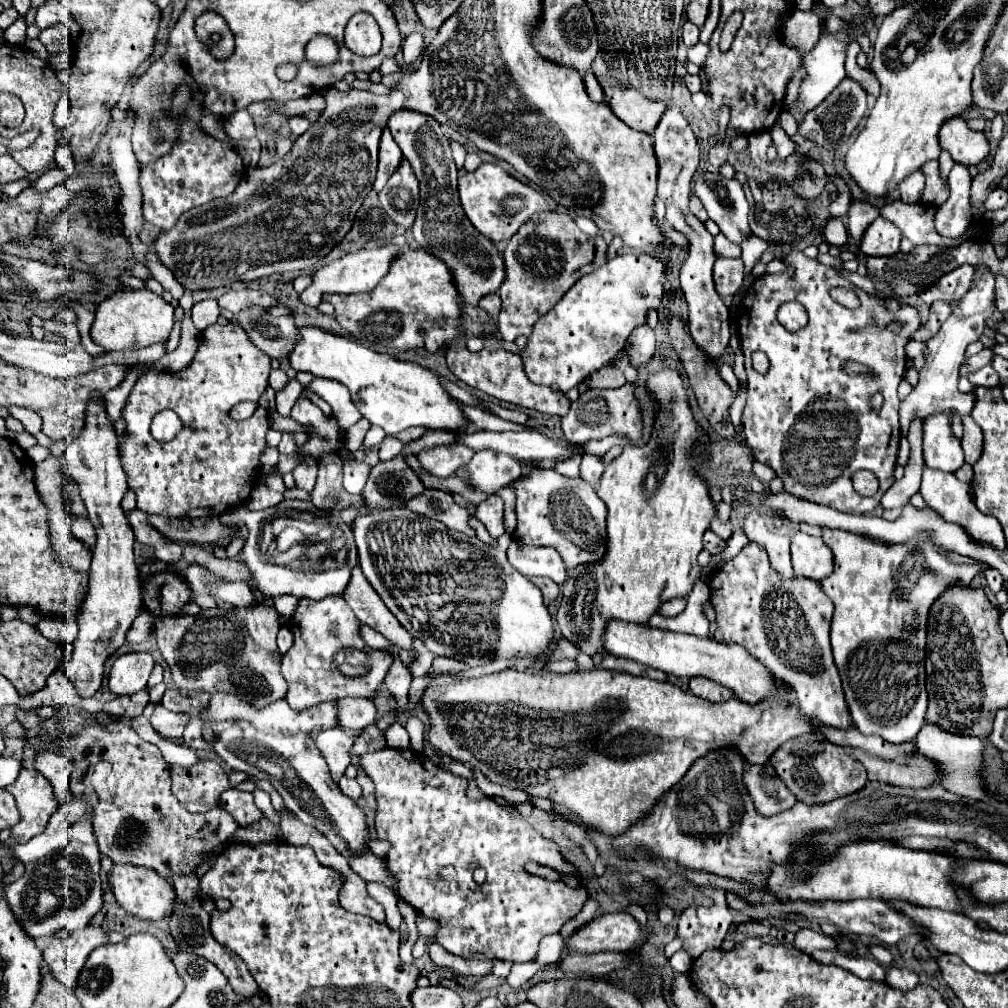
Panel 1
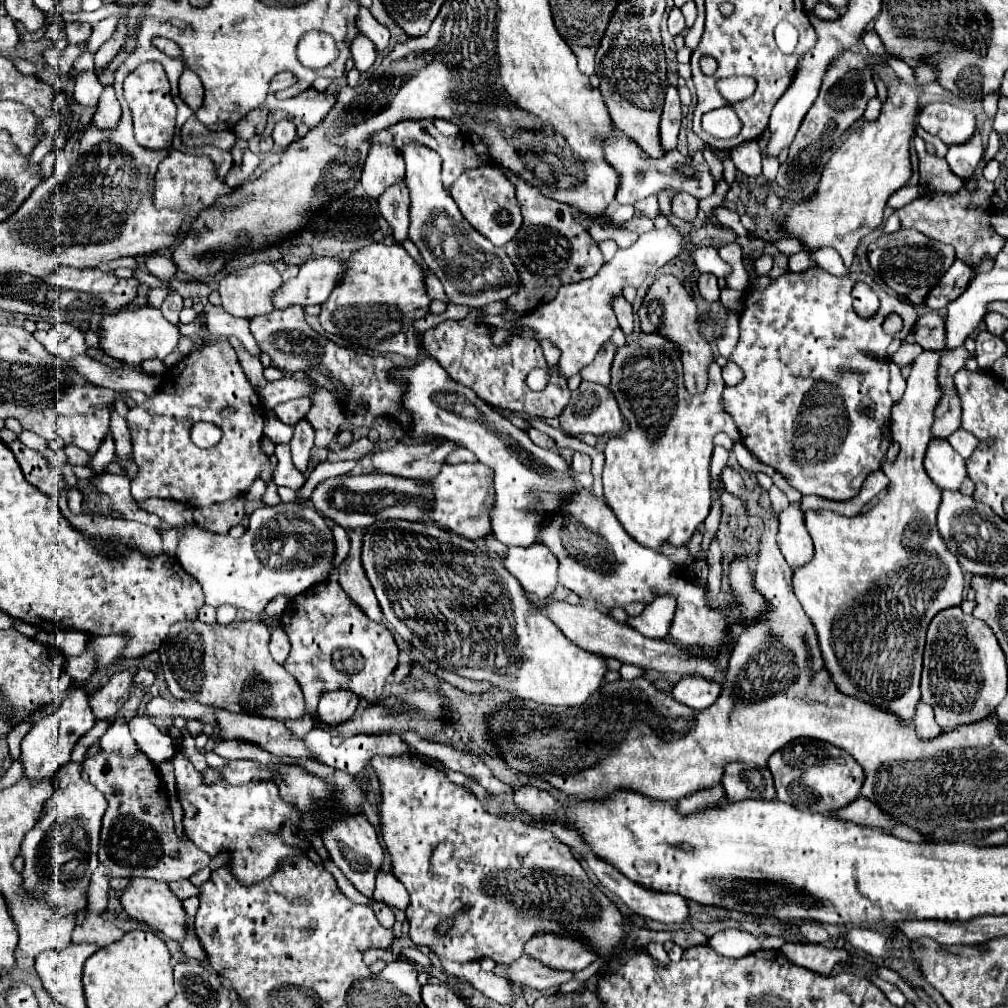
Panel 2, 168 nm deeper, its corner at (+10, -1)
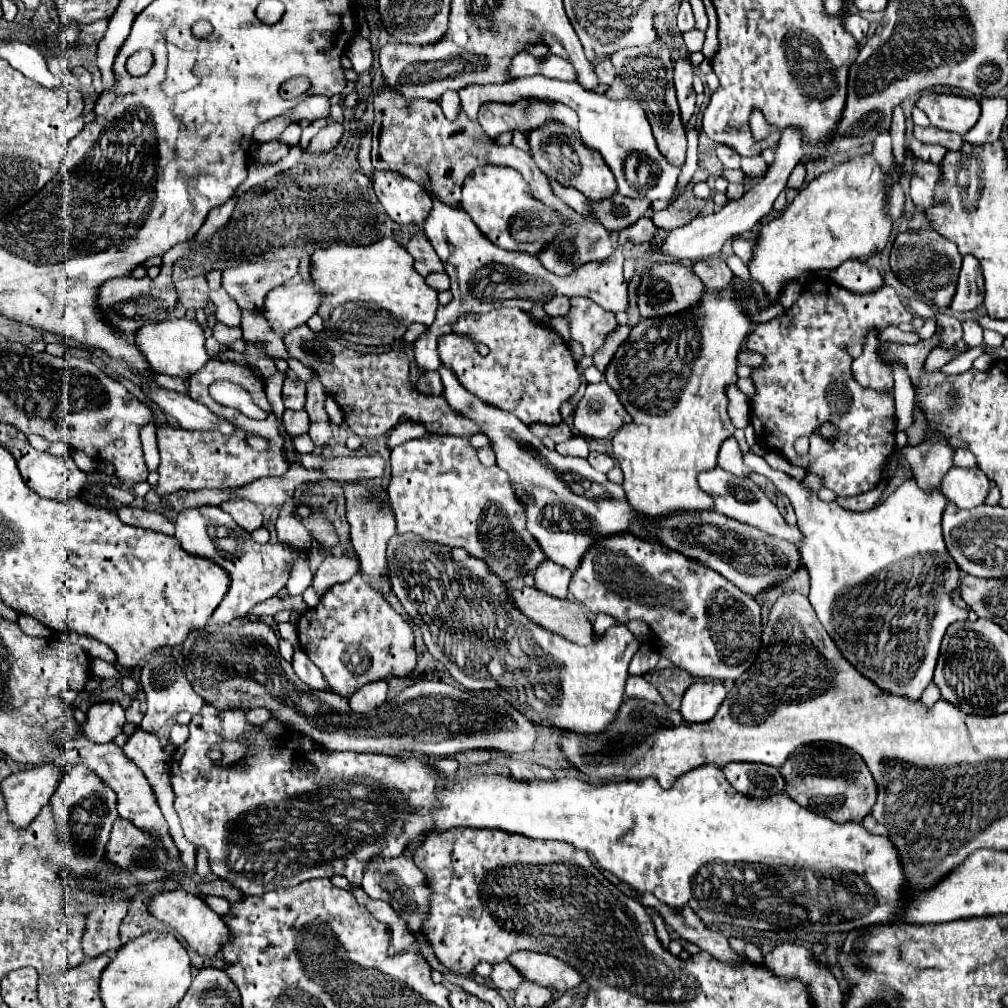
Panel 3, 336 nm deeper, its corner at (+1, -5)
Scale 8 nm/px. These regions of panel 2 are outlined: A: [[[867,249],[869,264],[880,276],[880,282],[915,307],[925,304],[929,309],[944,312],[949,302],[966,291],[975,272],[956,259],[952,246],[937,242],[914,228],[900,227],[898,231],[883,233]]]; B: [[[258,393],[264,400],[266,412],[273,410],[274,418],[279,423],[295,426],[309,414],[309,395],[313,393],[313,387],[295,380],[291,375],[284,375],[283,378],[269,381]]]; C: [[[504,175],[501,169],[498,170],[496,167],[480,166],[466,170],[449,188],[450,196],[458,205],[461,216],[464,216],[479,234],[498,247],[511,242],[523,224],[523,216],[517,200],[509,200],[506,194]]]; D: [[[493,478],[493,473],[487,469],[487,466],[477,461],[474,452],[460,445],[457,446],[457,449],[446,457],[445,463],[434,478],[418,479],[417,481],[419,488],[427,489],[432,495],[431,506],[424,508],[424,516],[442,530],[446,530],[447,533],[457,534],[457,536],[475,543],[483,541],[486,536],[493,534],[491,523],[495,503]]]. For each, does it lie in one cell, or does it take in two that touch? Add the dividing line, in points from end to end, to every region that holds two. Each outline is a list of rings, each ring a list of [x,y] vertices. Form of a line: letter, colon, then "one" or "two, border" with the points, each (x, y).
A: two, border (955, 258), (927, 294), (925, 303)
B: two, border (308, 397), (303, 396), (289, 399), (278, 403), (272, 409)
C: one
D: two, border (476, 461), (454, 464), (445, 463)

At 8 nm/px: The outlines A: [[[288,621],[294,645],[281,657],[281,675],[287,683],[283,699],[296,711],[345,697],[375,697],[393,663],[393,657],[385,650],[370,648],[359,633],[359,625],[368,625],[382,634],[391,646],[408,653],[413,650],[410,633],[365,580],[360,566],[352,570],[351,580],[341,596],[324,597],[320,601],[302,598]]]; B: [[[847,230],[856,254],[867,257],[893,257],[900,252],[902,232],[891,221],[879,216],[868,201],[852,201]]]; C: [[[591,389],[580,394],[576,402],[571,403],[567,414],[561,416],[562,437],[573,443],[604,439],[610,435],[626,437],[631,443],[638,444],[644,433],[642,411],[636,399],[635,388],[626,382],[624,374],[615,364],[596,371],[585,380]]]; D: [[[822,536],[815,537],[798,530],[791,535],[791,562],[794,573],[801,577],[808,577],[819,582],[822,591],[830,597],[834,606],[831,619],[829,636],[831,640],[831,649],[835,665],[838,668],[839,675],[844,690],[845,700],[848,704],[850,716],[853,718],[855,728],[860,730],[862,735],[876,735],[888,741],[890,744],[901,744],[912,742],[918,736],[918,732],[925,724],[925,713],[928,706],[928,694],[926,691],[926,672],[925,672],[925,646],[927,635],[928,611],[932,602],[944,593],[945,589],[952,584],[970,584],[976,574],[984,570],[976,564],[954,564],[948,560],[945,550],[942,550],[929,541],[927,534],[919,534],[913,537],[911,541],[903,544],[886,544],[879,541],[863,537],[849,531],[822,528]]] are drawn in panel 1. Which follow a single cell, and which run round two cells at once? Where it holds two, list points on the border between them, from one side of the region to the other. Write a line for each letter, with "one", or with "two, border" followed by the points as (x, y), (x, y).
A: two, border (341, 595), (350, 609), (361, 623)
B: two, border (878, 215), (866, 227), (859, 239), (853, 243)
C: two, border (626, 383), (613, 388), (591, 388)
D: two, border (821, 537), (833, 555), (833, 569), (819, 582)

